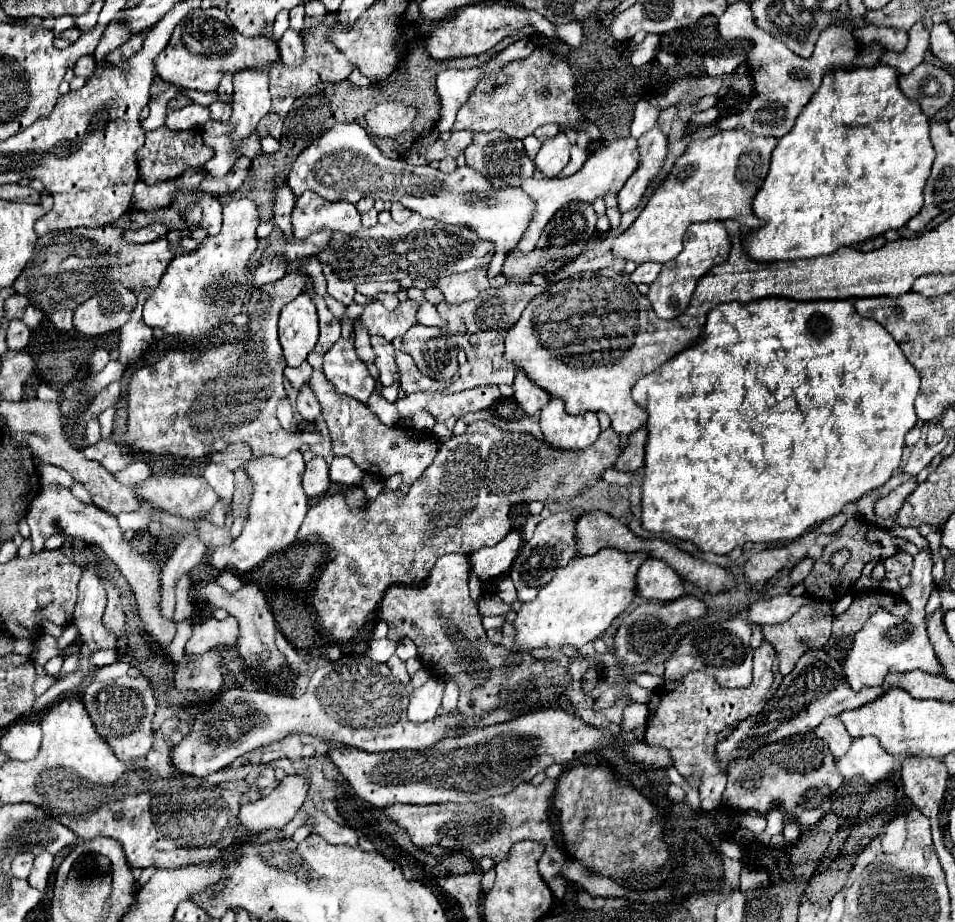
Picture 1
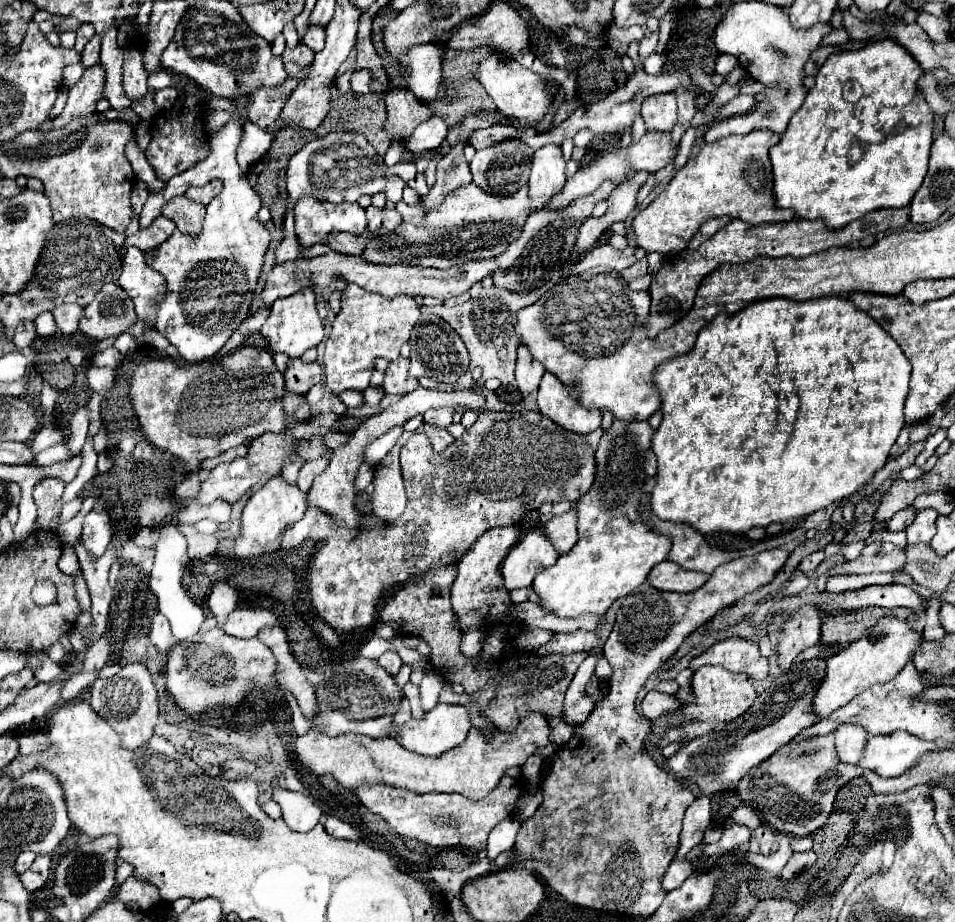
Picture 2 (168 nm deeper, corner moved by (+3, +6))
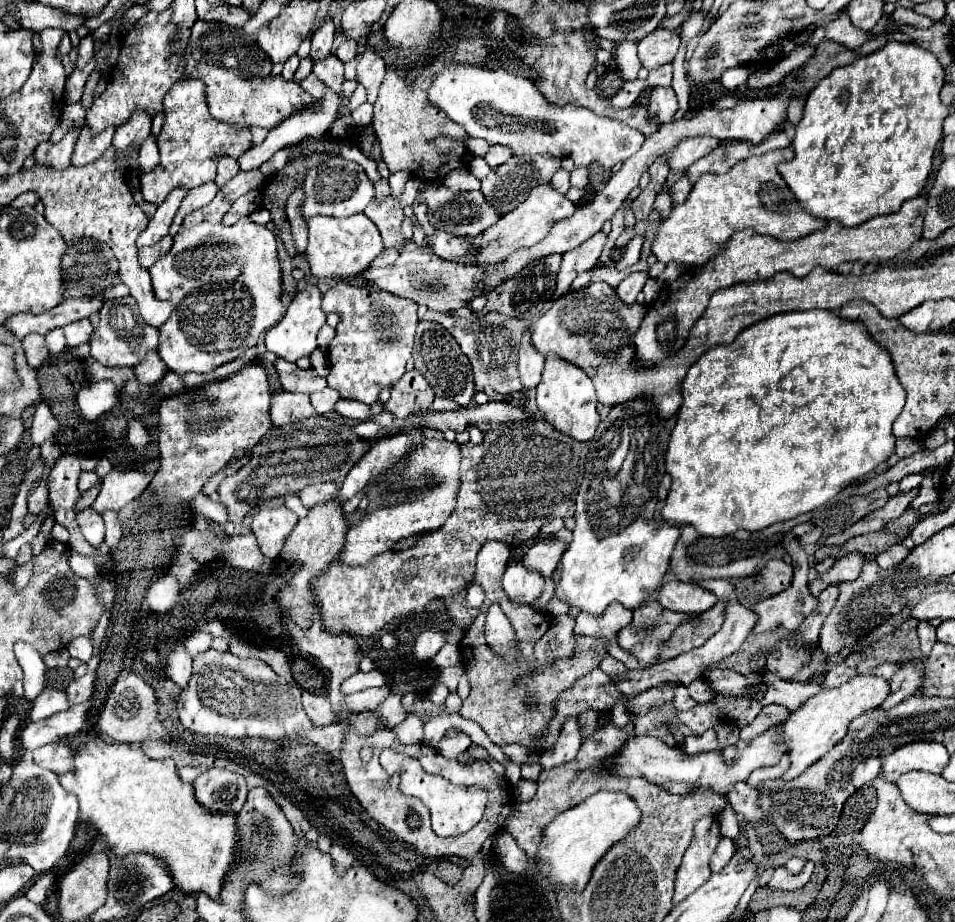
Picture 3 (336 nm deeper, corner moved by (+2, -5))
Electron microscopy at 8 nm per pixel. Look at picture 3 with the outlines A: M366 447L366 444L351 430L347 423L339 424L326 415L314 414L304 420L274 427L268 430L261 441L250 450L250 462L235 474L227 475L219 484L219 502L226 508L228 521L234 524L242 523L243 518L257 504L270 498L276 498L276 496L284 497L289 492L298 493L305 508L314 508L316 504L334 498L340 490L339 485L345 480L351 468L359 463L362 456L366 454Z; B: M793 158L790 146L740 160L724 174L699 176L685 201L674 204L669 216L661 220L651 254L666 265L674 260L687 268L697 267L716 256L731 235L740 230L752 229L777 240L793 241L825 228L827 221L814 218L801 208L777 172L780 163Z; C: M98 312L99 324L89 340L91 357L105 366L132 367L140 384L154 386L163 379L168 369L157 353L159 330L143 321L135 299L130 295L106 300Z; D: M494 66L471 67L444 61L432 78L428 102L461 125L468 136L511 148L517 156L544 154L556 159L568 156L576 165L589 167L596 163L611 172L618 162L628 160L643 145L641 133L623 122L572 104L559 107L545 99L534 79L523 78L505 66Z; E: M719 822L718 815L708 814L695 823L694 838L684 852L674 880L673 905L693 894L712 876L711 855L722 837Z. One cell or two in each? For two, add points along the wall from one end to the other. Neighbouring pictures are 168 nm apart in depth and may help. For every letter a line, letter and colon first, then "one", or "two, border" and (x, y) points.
A: two, border (338, 486), (330, 481), (314, 481), (297, 492)
B: one
C: two, border (156, 351), (148, 351), (133, 367)
D: one
E: one

